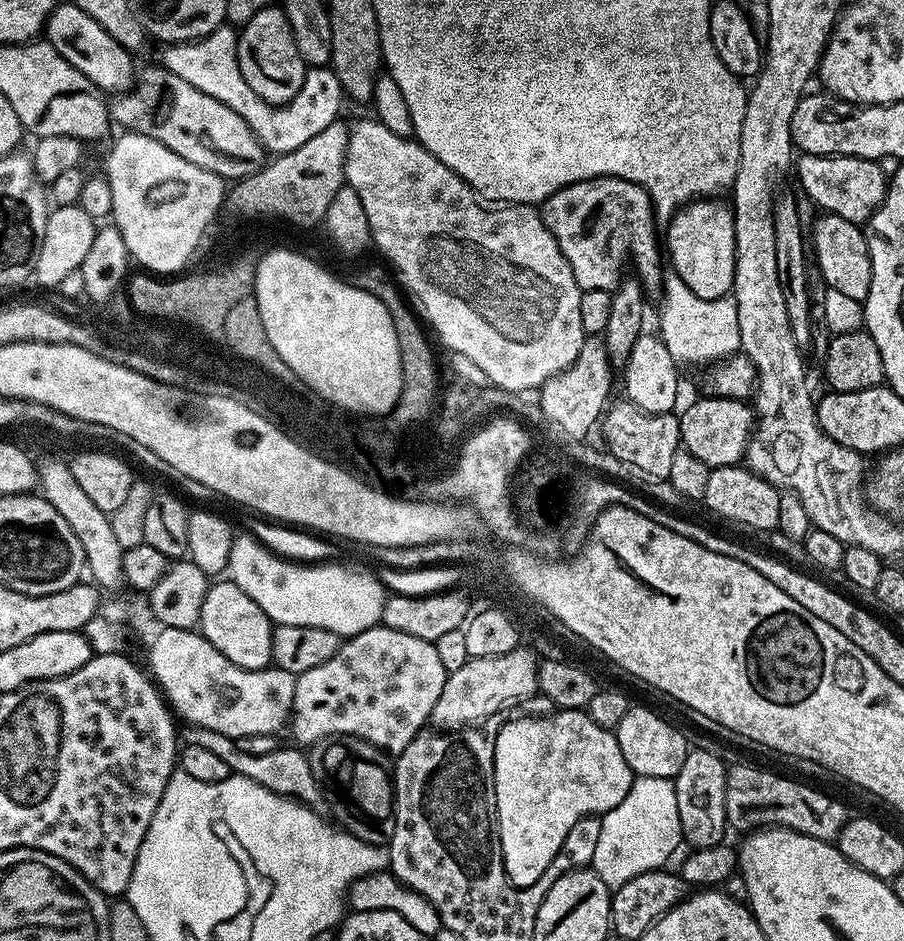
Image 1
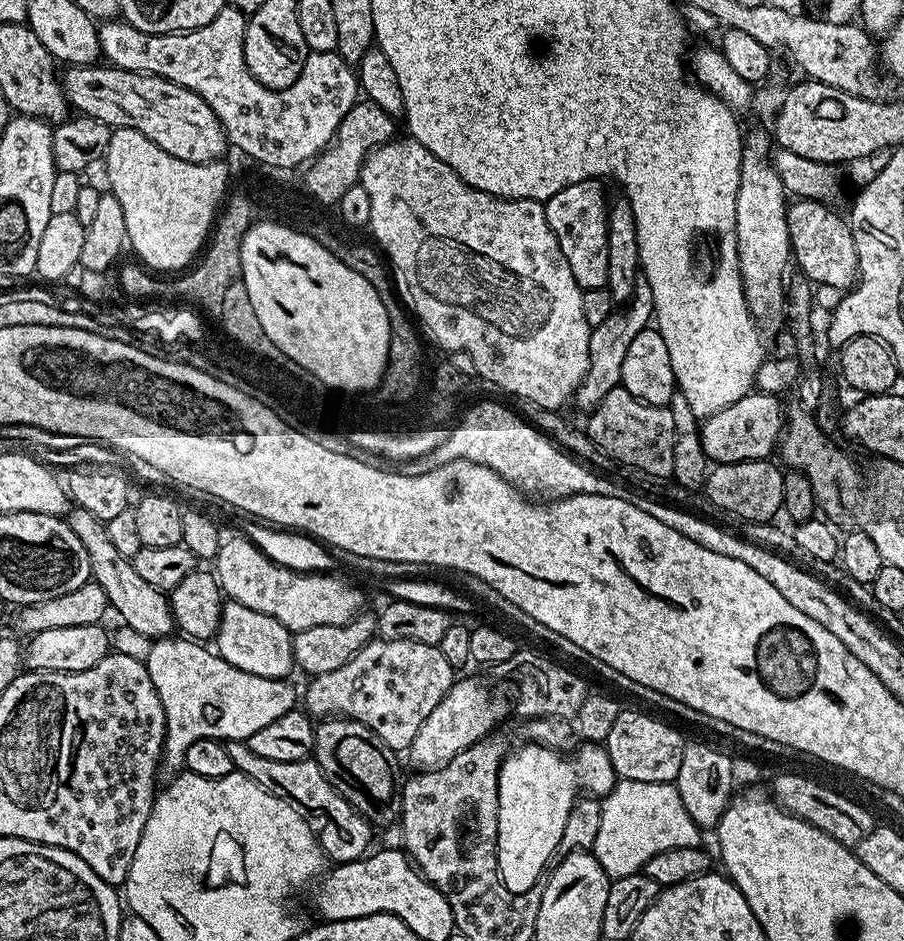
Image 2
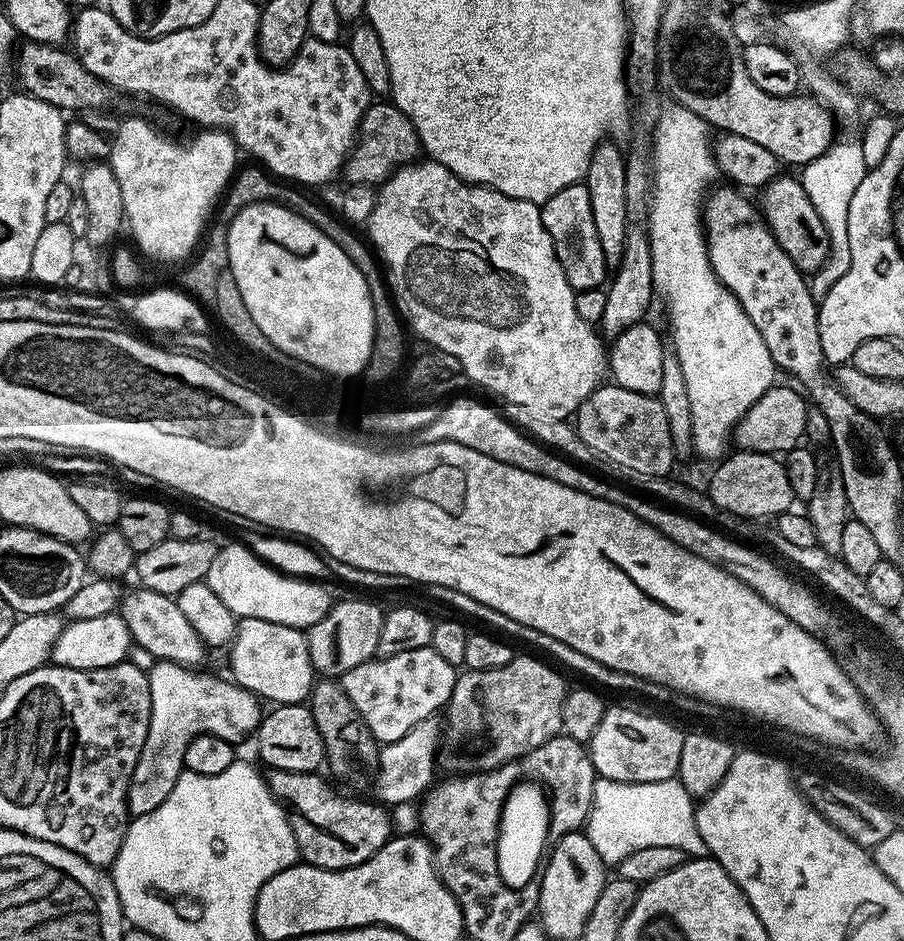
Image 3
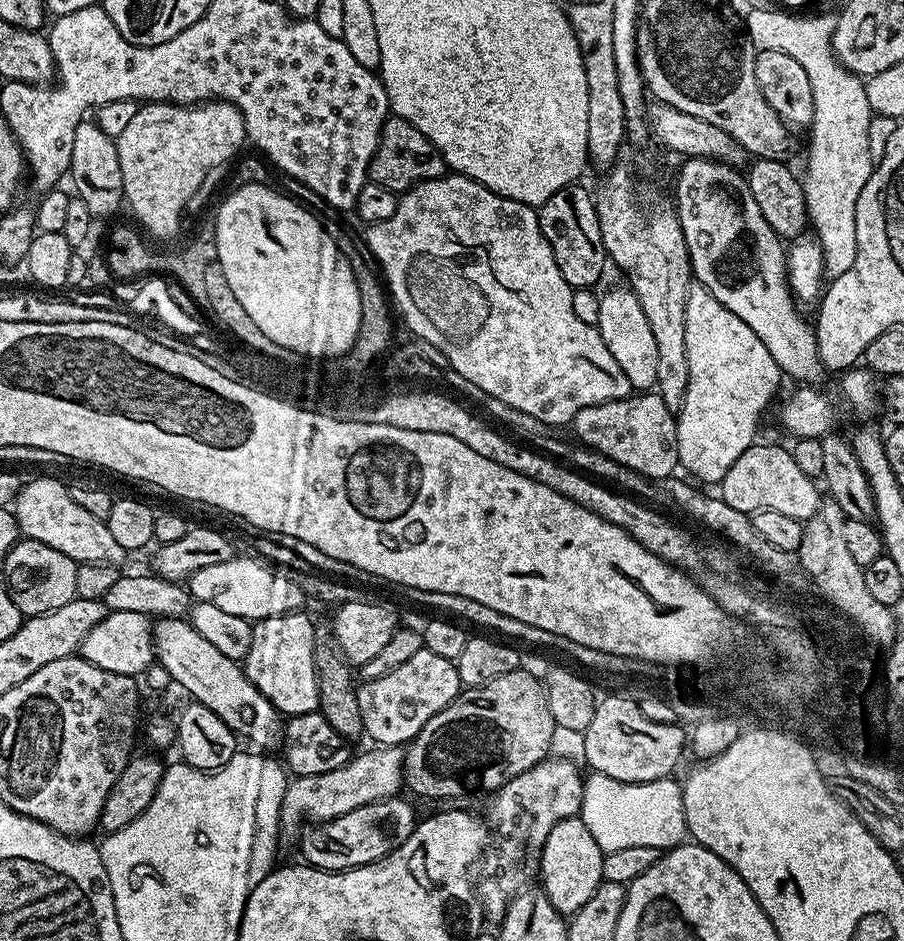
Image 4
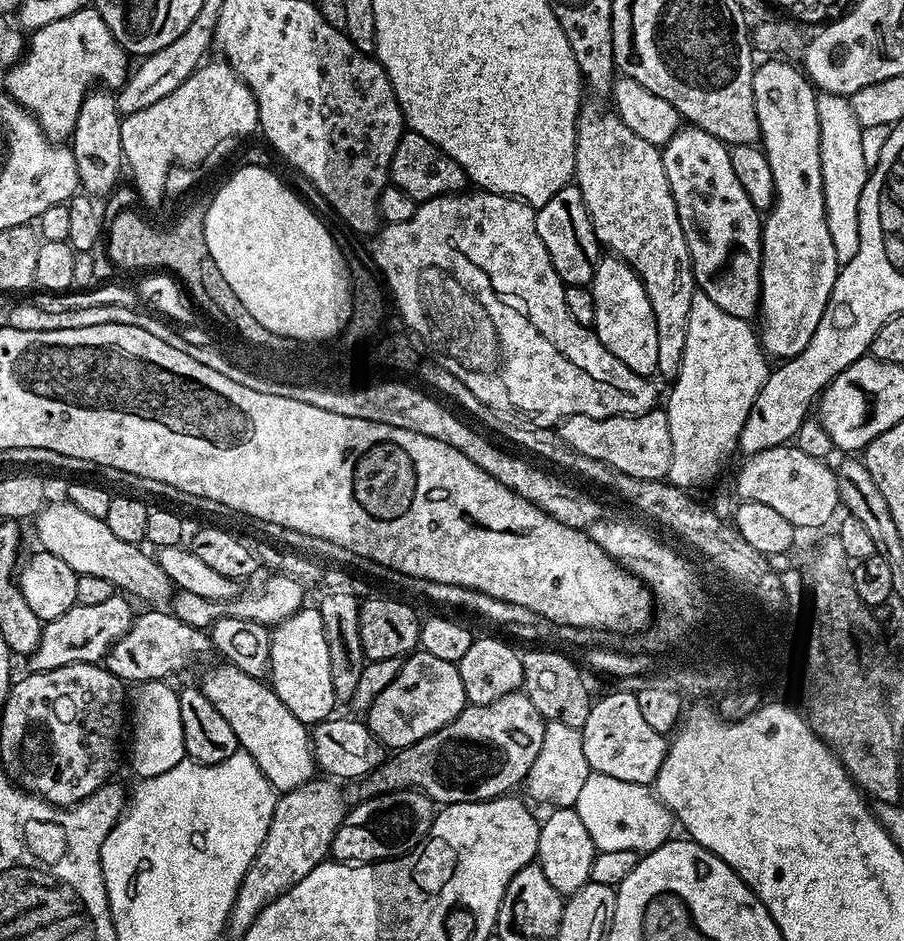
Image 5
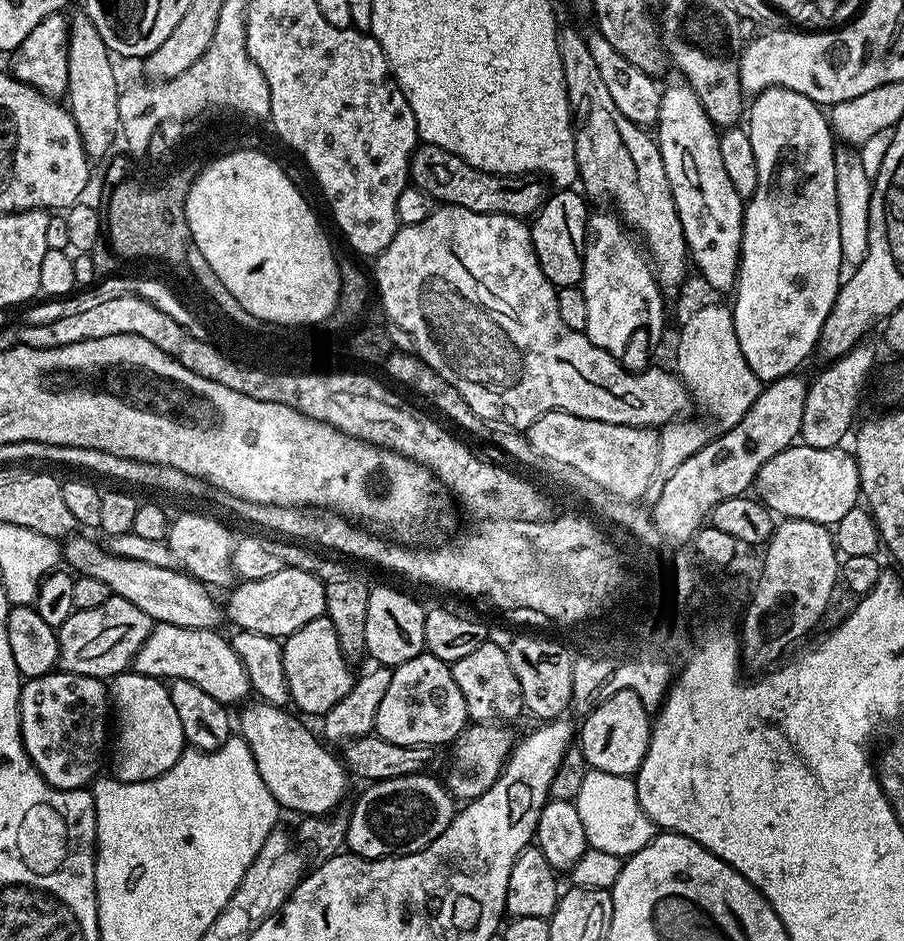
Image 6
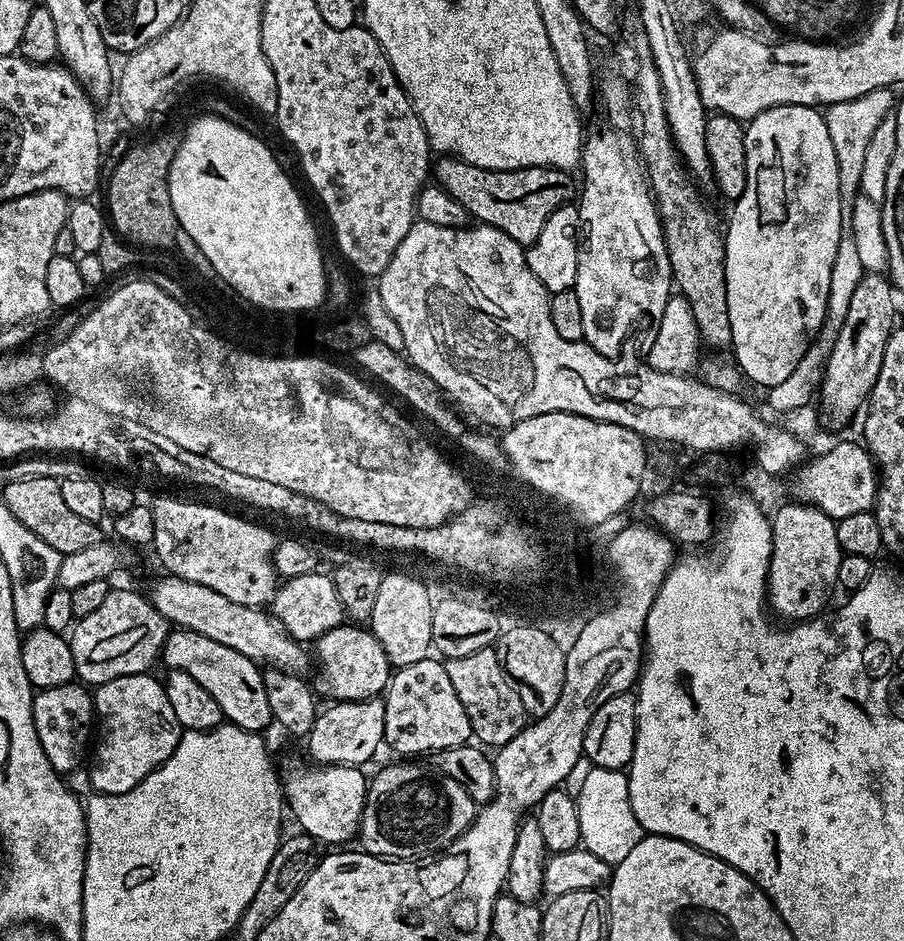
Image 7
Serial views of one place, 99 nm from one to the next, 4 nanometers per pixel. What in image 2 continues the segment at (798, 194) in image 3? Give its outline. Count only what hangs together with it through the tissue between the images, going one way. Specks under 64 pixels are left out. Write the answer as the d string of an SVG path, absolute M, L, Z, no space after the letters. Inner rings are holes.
M793 199L788 205L788 230L792 243L794 264L813 285L825 284L848 290L860 279L858 246L854 246L852 225L836 212L828 209L827 203L818 200Z

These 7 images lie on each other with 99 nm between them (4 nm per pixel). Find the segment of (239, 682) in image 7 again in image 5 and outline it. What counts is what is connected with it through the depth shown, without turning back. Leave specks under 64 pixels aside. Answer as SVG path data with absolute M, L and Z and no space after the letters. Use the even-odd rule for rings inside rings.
M148 610L133 619L130 630L112 644L106 657L108 671L125 682L142 680L163 680L171 677L171 672L180 672L187 664L195 662L199 656L213 651L212 641L207 631L190 626L172 615L168 610Z

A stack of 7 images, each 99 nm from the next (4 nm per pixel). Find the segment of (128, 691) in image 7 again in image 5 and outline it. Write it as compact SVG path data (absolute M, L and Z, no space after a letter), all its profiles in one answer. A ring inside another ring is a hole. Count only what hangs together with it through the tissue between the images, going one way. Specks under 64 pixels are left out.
M167 679L142 680L130 692L130 736L132 732L132 768L137 772L137 777L149 780L158 774L166 774L166 770L174 770L178 762L185 758L183 744L183 724L181 707L179 706L179 691L168 685Z

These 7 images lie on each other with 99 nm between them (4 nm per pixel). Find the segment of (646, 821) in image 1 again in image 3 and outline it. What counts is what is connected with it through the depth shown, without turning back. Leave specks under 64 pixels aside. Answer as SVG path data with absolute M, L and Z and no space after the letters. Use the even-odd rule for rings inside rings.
M600 778L594 786L593 806L588 816L590 835L594 846L600 850L600 857L608 866L619 866L622 858L627 858L629 854L634 854L646 846L679 846L684 849L685 857L704 858L708 856L708 847L706 842L702 842L702 834L693 831L689 840L680 836L680 820L672 816L672 808L691 809L693 804L694 798L676 778L649 784L623 784ZM644 815L648 815L648 828L644 824L632 824L624 832L623 826L616 824L612 828L613 833L608 832L604 836L604 819L620 820L625 816L628 820L636 820Z

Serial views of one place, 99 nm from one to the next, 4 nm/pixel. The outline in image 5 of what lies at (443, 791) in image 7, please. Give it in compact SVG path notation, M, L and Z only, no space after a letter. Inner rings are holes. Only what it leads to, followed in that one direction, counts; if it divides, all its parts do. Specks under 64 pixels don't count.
M411 788L401 792L381 792L355 805L336 829L330 856L336 862L375 862L404 856L419 848L428 836L434 802L426 793Z

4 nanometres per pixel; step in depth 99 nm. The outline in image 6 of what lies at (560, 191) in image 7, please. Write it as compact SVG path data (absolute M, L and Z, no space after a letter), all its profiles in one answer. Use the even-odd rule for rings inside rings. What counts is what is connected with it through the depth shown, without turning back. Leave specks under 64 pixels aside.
M421 143L417 147L412 155L408 175L415 187L422 189L427 196L431 196L433 201L441 205L453 204L475 212L506 214L517 218L535 217L550 195L549 185L535 174L495 176L470 166L470 162L458 158L458 154L450 154L450 150L442 150L442 146L433 144Z

